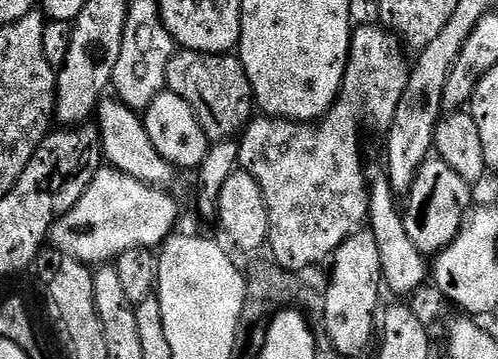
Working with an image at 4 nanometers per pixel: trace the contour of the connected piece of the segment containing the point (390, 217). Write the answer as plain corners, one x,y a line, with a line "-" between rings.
368,163
366,170
371,189
367,220
369,221
370,232
377,238
377,250
381,250
383,279
386,287
391,287
399,295
396,297
407,298
418,287
428,283
429,260
424,253
417,250
417,246
413,246
413,242
405,230
401,204
396,197
395,191
391,189
391,182
387,177
384,165
382,163

